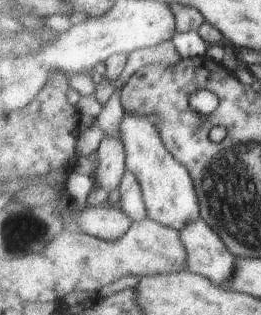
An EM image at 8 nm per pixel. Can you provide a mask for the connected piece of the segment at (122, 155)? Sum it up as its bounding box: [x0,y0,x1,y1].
[95,136,127,192]

